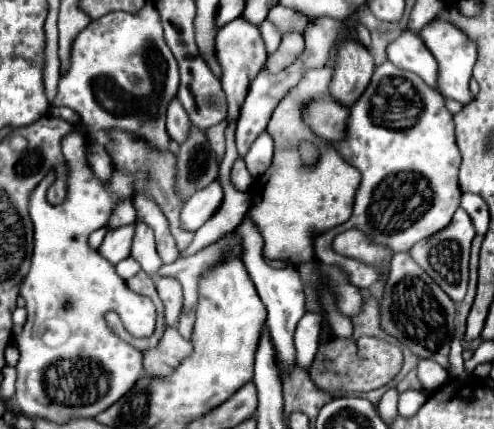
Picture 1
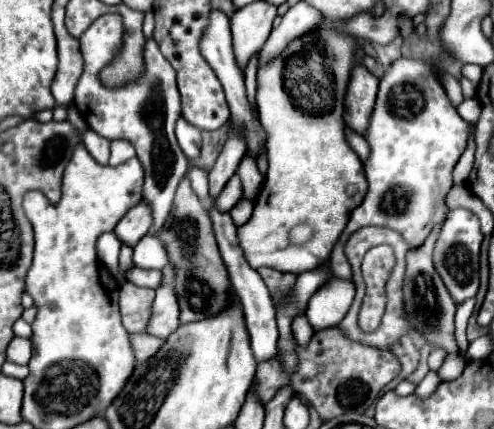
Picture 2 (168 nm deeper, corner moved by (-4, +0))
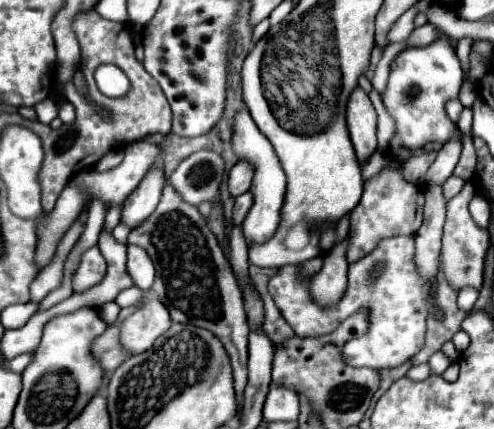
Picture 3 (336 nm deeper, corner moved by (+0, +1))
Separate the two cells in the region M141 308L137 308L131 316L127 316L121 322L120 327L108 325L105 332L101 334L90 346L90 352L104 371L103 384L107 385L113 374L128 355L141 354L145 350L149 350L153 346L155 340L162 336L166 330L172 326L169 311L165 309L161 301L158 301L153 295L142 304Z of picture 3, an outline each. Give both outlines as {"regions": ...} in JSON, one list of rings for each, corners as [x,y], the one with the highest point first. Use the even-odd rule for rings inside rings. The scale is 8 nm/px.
{"regions":[[[[153,295],[121,322],[118,341],[128,355],[141,354],[172,326],[169,311]]],[[[108,325],[105,332],[90,346],[90,352],[104,371],[103,384],[105,385],[110,381],[113,371],[128,357],[128,353],[122,350],[120,341],[118,341],[119,334],[120,327]]]]}

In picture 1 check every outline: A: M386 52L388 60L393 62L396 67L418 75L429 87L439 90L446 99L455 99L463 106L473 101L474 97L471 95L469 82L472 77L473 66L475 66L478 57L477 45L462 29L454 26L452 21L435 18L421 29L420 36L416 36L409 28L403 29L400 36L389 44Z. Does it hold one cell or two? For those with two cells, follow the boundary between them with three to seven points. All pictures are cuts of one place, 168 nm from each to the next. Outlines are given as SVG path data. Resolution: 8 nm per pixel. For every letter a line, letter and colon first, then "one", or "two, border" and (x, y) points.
A: two, border (420, 36), (422, 42), (436, 60), (438, 89)

